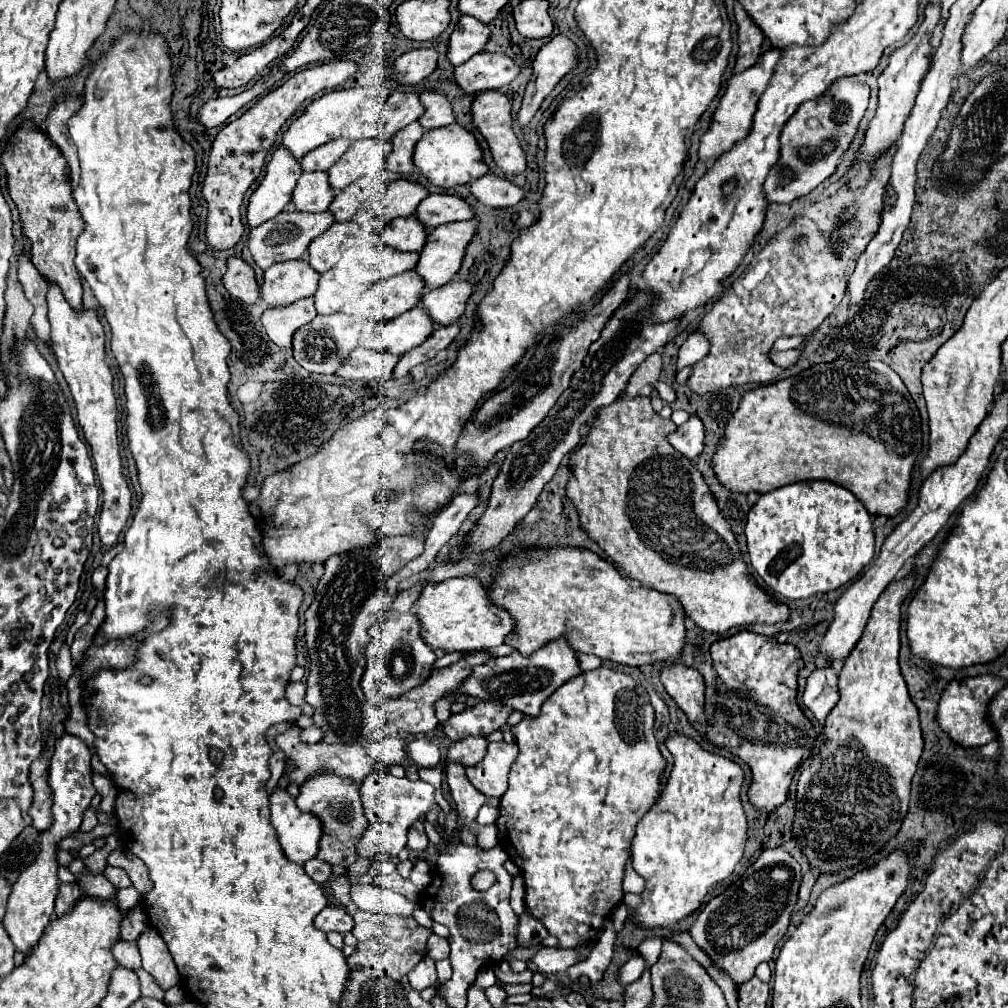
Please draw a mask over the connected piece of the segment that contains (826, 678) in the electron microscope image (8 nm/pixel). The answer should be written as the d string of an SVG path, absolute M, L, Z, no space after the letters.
M823 666L807 678L801 702L815 720L825 720L831 708L837 704L837 674L837 668Z

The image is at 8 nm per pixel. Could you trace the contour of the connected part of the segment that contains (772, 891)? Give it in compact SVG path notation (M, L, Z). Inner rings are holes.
M783 848L765 850L739 880L701 910L689 934L709 956L713 966L729 974L735 986L741 986L753 978L757 964L771 958L775 944L785 936L799 884L801 872L791 872L791 854Z

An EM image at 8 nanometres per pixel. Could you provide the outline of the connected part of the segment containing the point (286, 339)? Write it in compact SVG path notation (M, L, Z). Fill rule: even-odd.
M305 298L289 306L267 308L261 316L261 322L273 342L277 342L281 348L291 348L295 330L309 324L315 316L317 316L317 310L315 310L313 298Z

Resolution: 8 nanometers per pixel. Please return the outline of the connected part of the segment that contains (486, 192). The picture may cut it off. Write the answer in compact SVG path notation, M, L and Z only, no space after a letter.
M485 174L471 182L471 192L481 204L491 208L509 208L525 198L525 192L519 186L495 174Z

